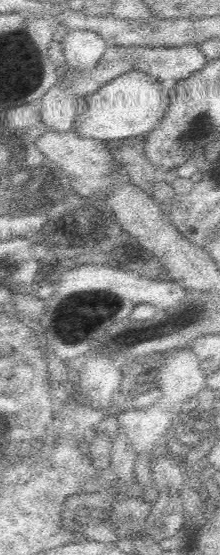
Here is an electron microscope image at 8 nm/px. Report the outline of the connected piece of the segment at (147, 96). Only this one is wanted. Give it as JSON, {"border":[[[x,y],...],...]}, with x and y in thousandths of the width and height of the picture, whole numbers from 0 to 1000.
{"border":[[[600,126],[368,175],[327,232],[364,249],[427,249],[505,259],[645,250],[718,227],[755,202],[759,180],[764,169],[727,146],[659,130]]]}

